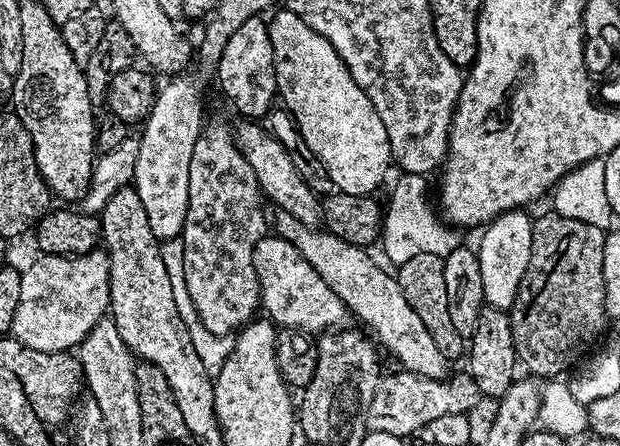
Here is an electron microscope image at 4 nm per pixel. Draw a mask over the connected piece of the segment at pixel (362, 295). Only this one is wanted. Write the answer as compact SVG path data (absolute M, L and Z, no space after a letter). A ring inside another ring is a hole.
M277 210L275 216L276 237L299 248L303 260L307 260L307 264L311 264L311 268L315 268L315 272L319 272L323 280L327 280L327 288L331 288L344 300L352 317L354 314L359 321L366 322L373 329L372 337L382 347L385 345L405 365L402 367L408 373L424 378L446 377L447 360L443 352L439 352L435 340L431 340L431 332L427 332L427 327L423 325L423 320L419 320L415 308L407 304L407 296L403 296L403 288L399 288L396 277L390 271L388 274L384 270L386 267L380 261L377 263L366 247L347 244L347 240L339 240L339 236L324 228L303 224L303 220L295 220L291 212Z

